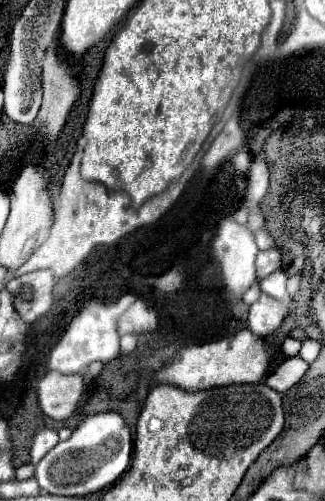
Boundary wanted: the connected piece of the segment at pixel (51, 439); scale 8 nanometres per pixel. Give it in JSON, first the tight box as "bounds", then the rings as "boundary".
{"bounds":[30,427,60,465],"boundary":[[[44,427],[44,429],[40,429],[38,433],[36,433],[36,437],[34,437],[34,445],[32,445],[32,449],[30,449],[30,457],[32,457],[32,463],[36,465],[56,443],[58,443],[60,439],[58,439],[58,433],[54,431],[54,429],[48,429],[48,427]]]}

